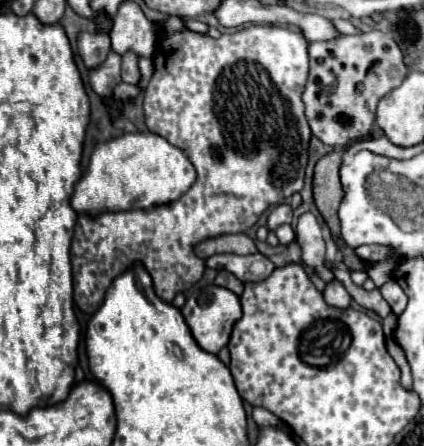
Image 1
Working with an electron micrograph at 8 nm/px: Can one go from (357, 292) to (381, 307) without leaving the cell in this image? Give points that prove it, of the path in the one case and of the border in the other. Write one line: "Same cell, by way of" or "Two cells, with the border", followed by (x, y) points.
Same cell, by way of (370, 302)

